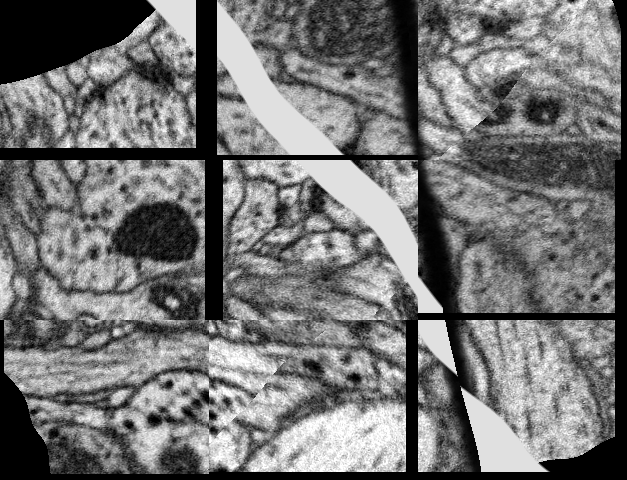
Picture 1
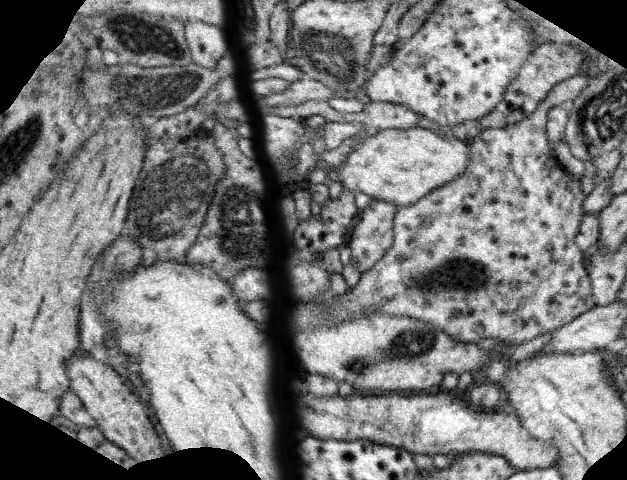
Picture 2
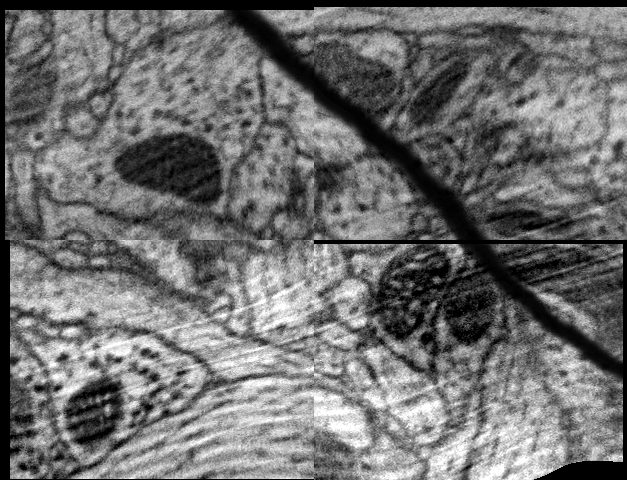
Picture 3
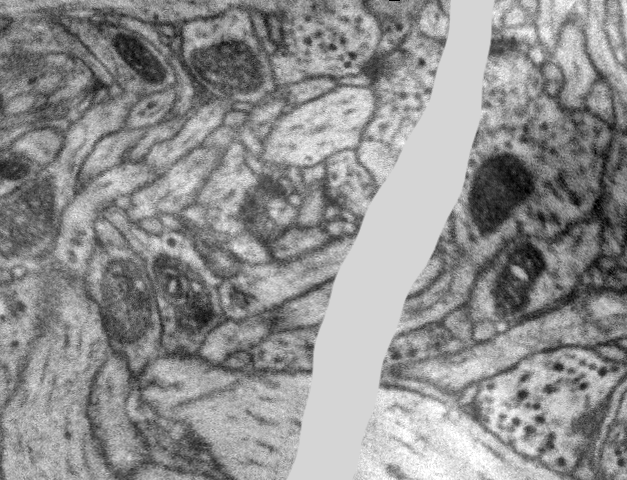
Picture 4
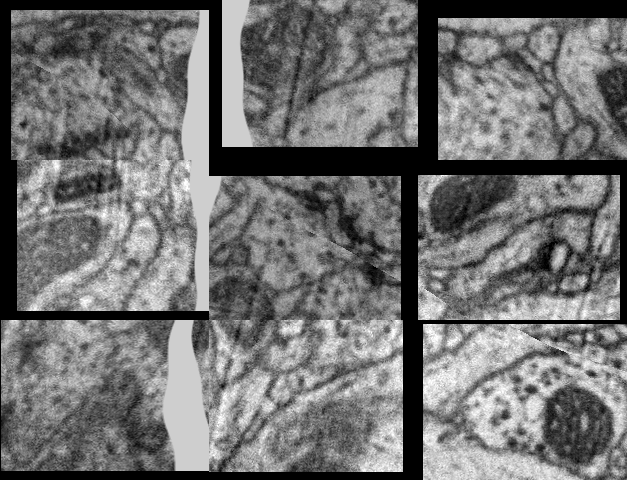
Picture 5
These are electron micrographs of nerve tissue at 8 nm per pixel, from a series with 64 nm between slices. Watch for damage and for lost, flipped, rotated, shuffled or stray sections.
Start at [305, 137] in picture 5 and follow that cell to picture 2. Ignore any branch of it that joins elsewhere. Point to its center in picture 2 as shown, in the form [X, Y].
[400, 167]

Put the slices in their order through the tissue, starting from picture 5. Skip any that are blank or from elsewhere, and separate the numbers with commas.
5, 3, 1, 4, 2

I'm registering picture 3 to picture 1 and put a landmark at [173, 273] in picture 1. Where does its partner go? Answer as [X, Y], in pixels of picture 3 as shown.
[195, 226]

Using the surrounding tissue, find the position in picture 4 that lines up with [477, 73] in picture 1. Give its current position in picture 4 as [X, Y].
[49, 148]

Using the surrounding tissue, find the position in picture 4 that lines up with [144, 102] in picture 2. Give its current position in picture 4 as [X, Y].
[32, 228]

